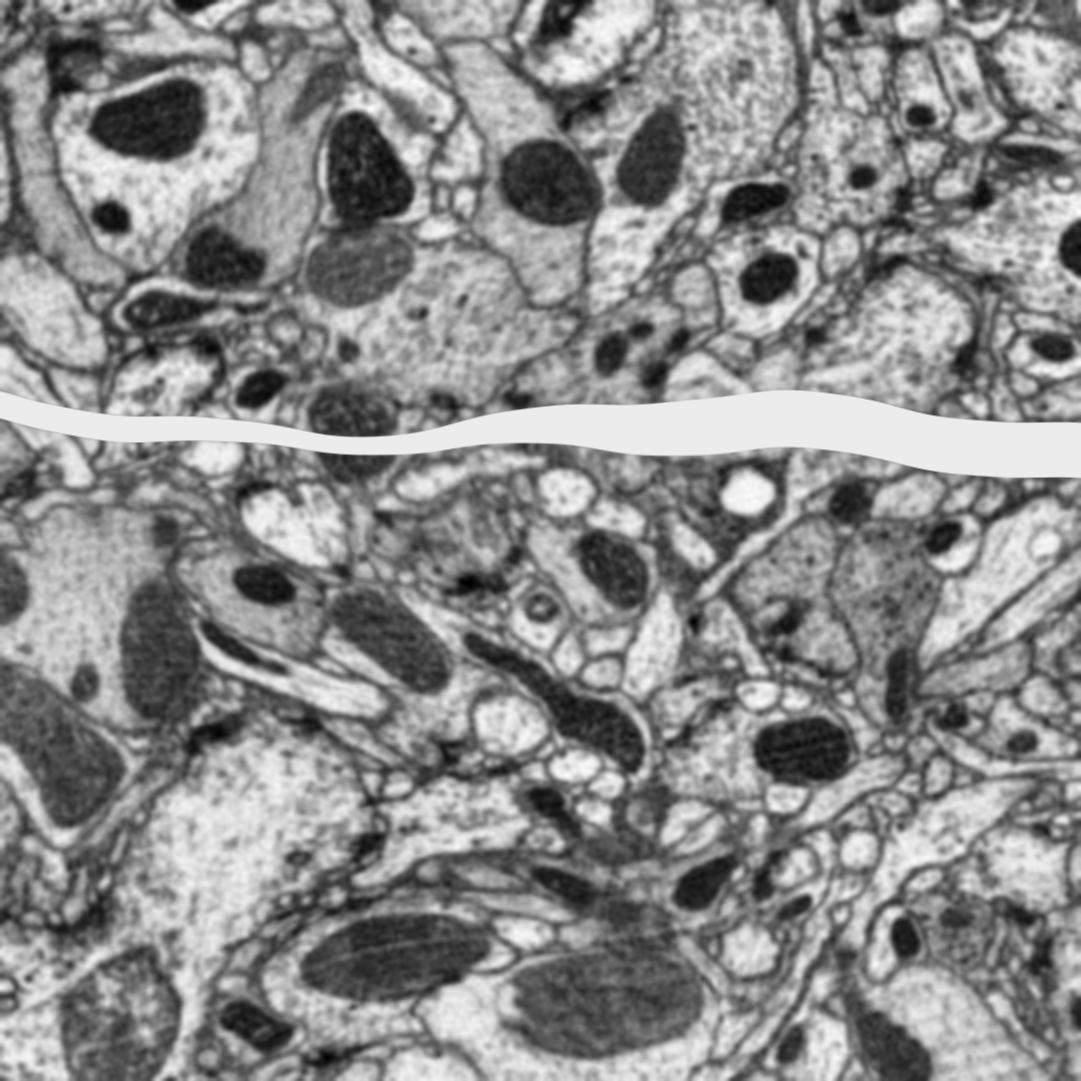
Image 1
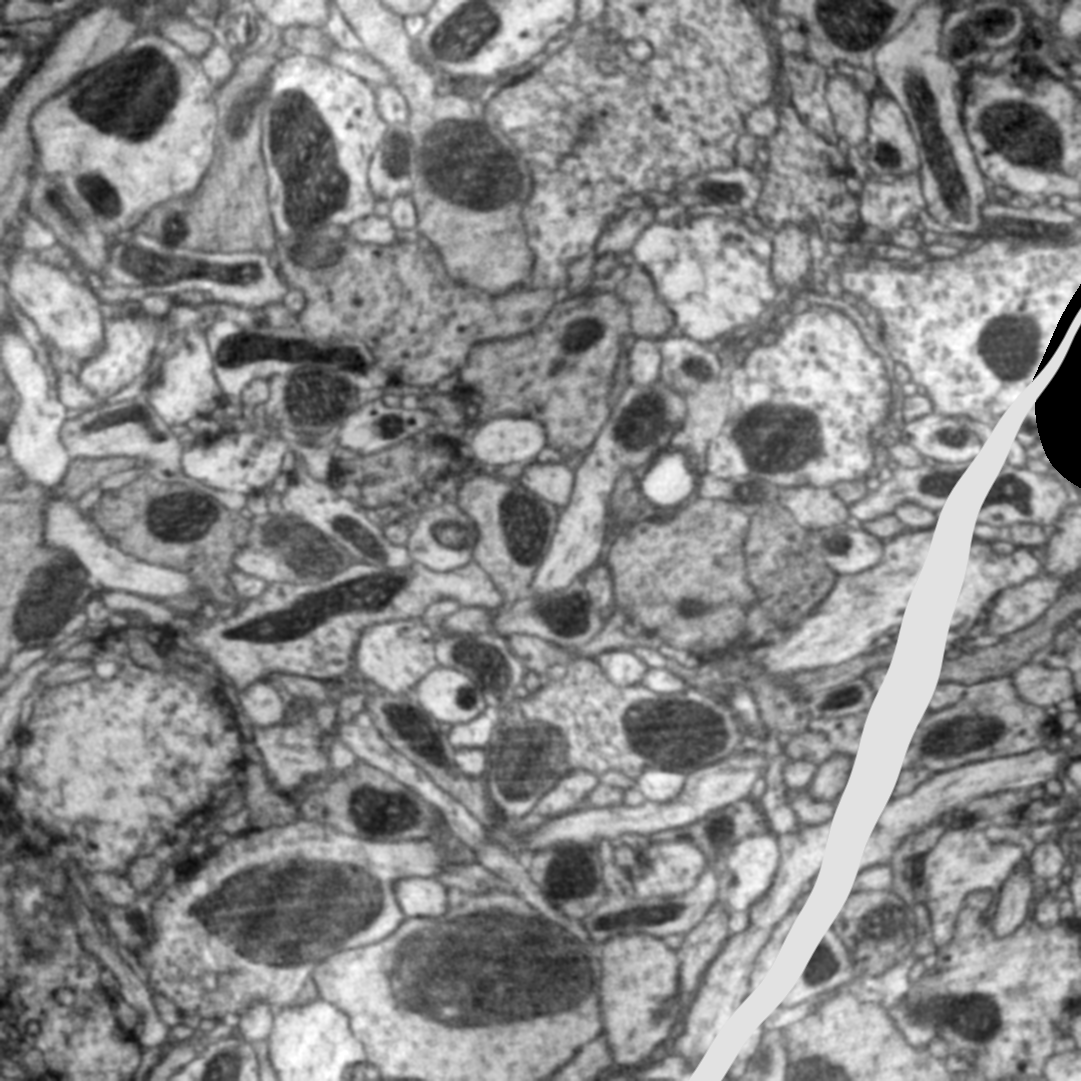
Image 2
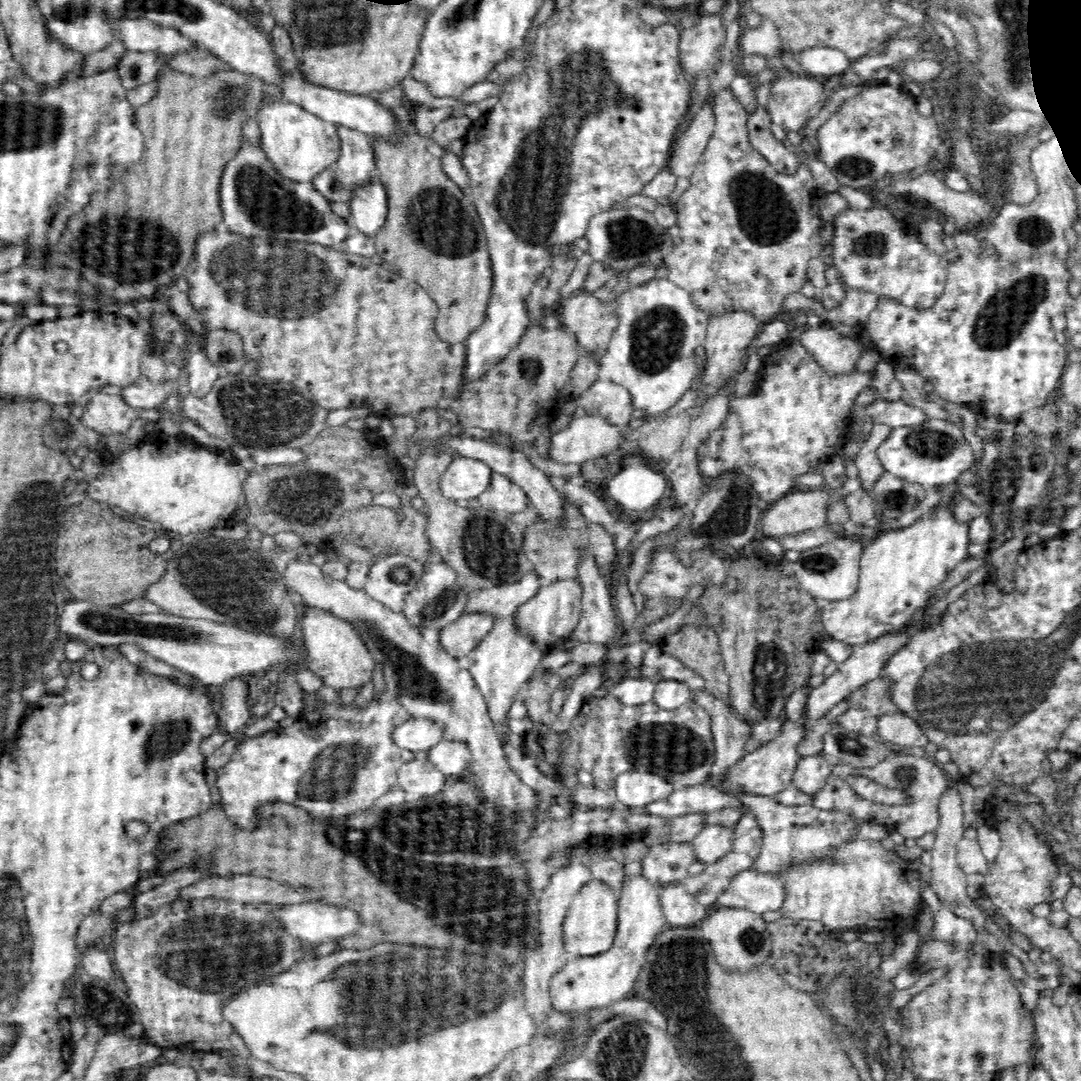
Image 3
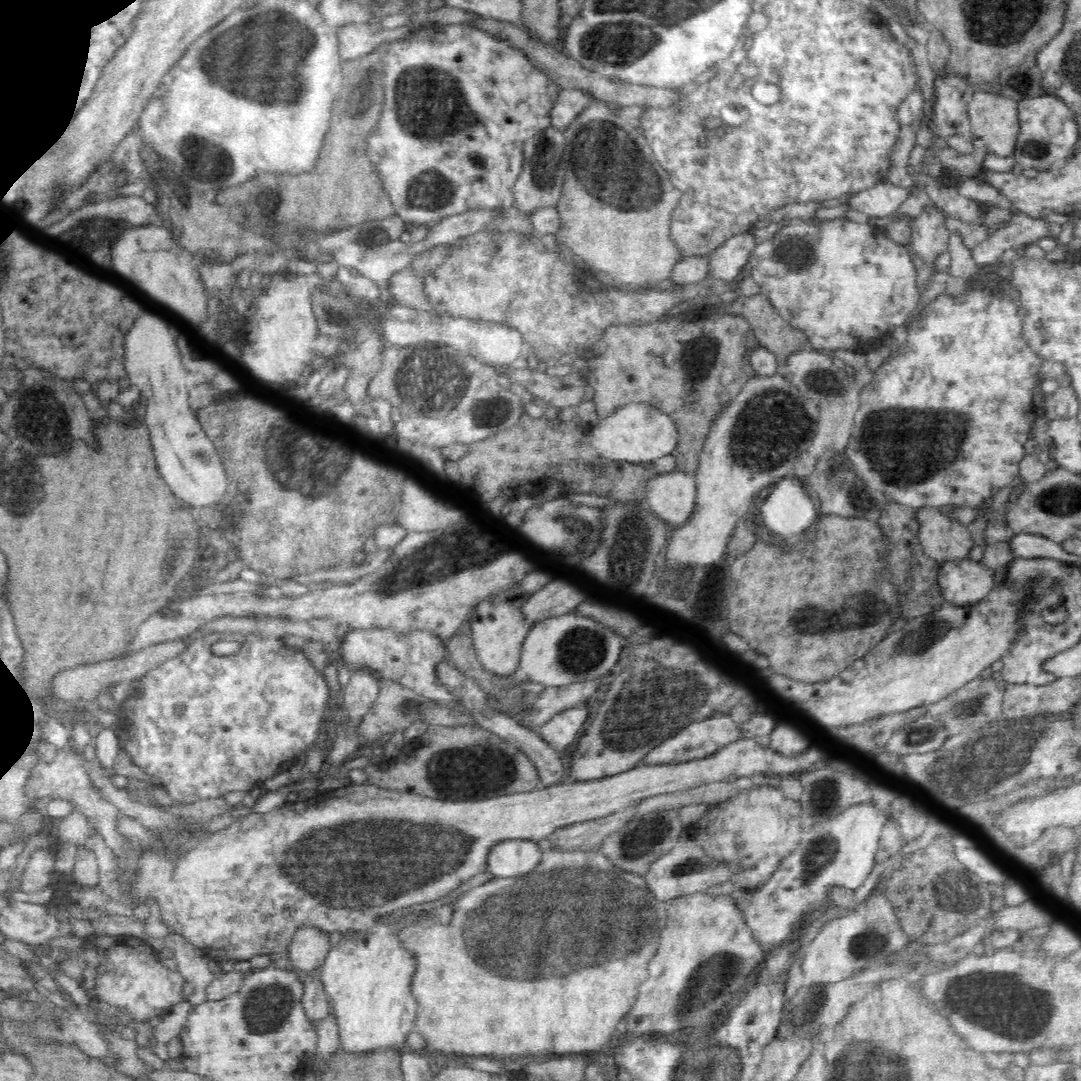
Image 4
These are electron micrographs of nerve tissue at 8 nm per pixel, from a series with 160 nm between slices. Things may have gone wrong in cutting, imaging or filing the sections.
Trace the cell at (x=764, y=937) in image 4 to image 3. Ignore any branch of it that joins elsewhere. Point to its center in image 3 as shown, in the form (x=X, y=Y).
(x=713, y=843)

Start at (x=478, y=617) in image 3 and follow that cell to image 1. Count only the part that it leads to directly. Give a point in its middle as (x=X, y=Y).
(x=606, y=673)

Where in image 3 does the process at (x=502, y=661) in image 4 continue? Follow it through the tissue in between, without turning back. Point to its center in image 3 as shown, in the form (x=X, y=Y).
(x=334, y=651)

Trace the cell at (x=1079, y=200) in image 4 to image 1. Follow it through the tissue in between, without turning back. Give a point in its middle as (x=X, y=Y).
(x=923, y=157)

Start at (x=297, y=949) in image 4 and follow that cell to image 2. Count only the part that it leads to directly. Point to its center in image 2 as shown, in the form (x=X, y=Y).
(x=256, y=1026)

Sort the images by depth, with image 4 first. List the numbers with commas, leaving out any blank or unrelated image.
4, 2, 1, 3

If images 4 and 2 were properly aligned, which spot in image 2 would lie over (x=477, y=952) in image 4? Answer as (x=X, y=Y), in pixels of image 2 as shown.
(x=412, y=993)

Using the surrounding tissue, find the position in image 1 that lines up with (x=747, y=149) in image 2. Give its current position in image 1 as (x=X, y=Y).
(x=794, y=148)

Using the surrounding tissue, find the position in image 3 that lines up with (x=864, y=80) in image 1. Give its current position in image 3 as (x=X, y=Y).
(x=781, y=117)

